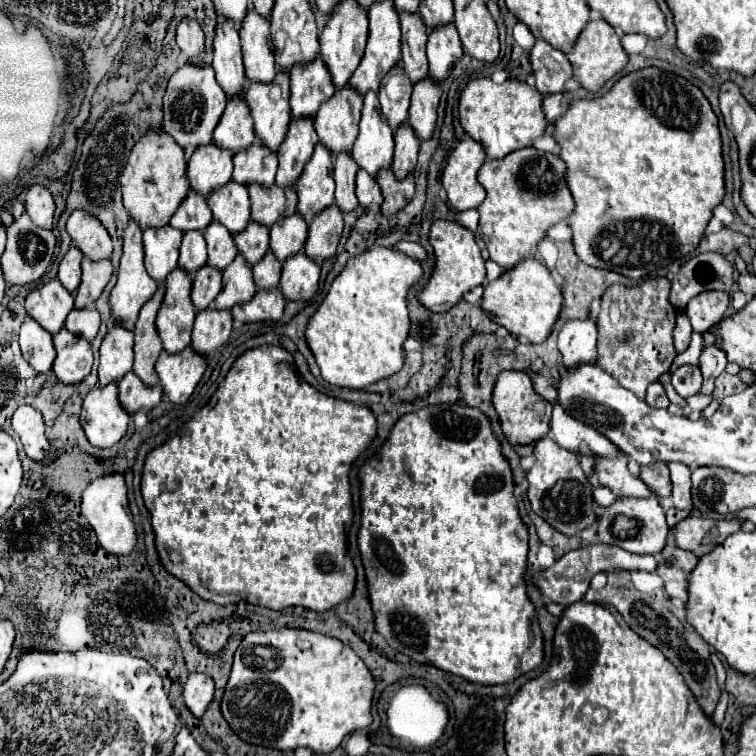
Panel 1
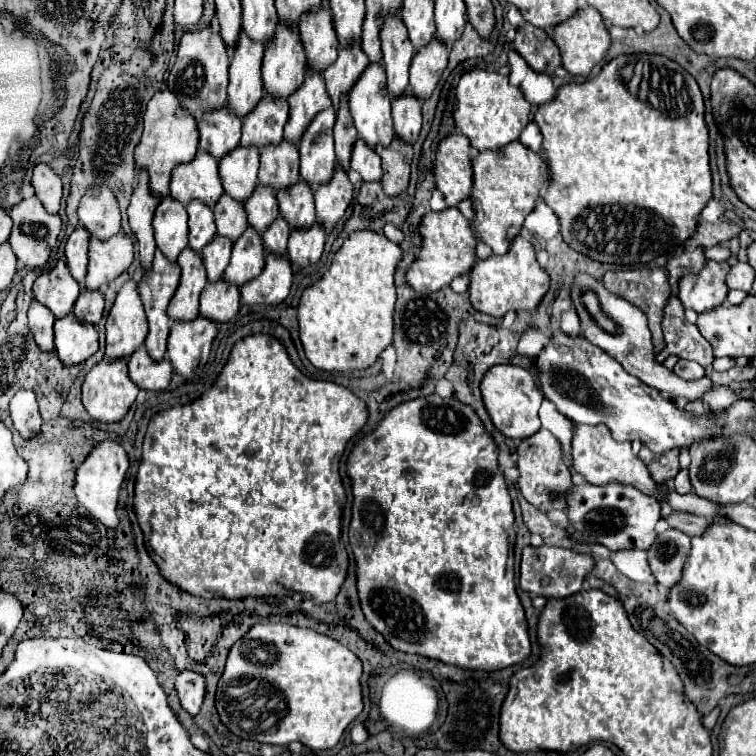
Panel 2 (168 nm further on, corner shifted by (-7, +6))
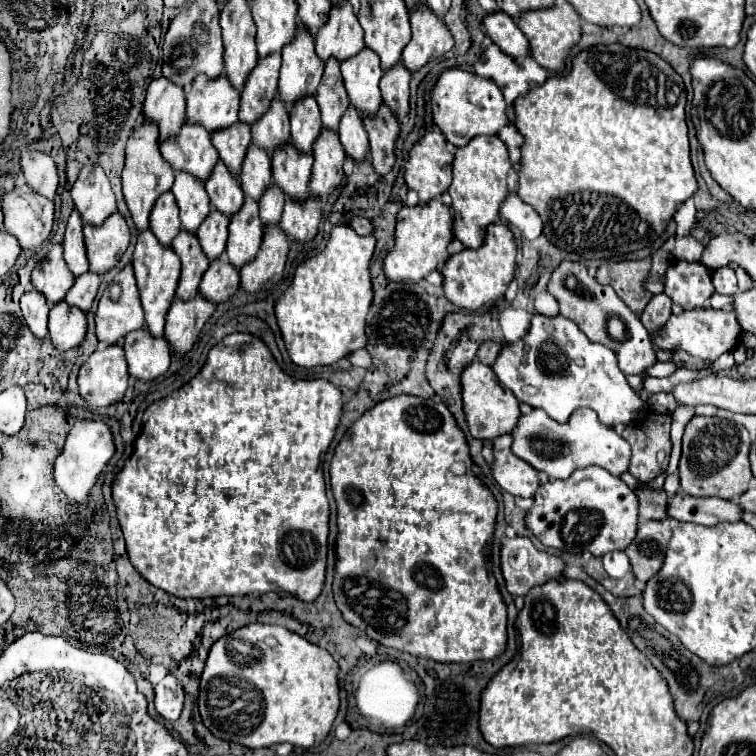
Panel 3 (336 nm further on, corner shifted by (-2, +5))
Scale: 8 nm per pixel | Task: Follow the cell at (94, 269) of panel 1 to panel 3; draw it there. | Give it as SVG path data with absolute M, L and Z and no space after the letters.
M114 212L100 226L84 224L84 242L90 260L90 272L106 274L120 260L130 242L130 230L124 216Z

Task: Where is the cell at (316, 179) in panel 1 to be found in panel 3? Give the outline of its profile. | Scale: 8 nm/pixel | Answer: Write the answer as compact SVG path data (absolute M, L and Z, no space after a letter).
M306 96L302 100L296 100L290 108L290 134L292 142L302 152L312 152L312 144L318 138L322 128L318 102L314 96Z

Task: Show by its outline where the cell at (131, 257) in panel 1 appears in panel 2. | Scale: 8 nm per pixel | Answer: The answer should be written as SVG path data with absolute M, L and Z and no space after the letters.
M141 171L139 183L137 183L133 197L131 197L131 205L127 209L127 215L129 215L131 231L133 231L137 245L139 245L139 259L141 259L141 271L143 273L149 273L151 263L153 263L155 239L153 239L151 219L153 219L153 211L157 205L159 205L159 199L153 197L149 193L149 187L147 187L147 173Z

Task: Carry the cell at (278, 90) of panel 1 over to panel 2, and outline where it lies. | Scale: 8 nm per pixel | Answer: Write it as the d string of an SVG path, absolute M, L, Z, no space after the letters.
M279 25L275 43L265 49L263 57L263 89L271 99L289 99L303 83L307 71L305 51L299 37Z

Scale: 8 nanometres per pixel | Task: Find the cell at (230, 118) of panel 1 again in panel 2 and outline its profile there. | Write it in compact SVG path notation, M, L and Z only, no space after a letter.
M241 33L229 67L227 101L227 109L231 109L231 115L239 119L245 119L253 111L253 107L257 107L257 103L263 99L261 61L263 61L261 43L255 43L245 33Z

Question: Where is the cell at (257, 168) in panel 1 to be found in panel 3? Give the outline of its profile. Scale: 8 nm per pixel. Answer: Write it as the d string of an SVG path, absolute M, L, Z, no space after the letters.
M270 54L266 60L258 60L258 68L250 72L246 88L242 88L238 120L244 124L254 124L270 106L270 100L278 92L278 70L280 54Z

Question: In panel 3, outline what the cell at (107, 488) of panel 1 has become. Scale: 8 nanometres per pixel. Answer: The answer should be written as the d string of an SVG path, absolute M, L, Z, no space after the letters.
M76 420L68 432L60 456L54 460L54 478L62 492L80 504L88 502L90 488L96 484L98 474L106 468L114 454L114 440L110 428L100 420Z

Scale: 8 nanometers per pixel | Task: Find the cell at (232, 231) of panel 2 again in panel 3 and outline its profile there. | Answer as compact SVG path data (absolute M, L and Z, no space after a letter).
M222 160L214 166L210 180L206 180L206 192L210 196L212 206L226 216L234 216L234 212L242 208L244 192L238 180L234 180L234 176L226 172L226 164L222 164Z

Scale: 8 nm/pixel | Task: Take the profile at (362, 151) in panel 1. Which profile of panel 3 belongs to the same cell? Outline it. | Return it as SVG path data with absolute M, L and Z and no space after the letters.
M370 48L344 60L340 64L344 86L350 98L350 104L360 110L360 114L374 116L382 104L378 82L382 78L382 68L378 54Z

